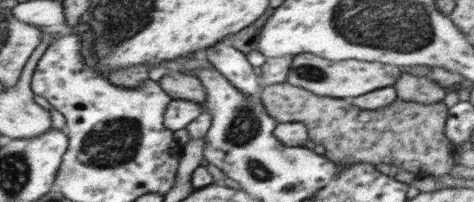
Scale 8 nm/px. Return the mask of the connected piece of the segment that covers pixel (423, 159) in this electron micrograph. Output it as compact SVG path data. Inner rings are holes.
M286 81L273 84L272 86L262 86L258 92L258 96L260 96L262 104L265 106L267 113L273 119L276 119L278 123L304 123L307 126L309 140L314 141L316 145L322 144L322 146L325 148L325 155L328 156L328 158L335 164L358 164L359 162L367 162L368 164L372 165L394 164L394 166L398 166L398 168L401 170L410 170L410 172L418 172L418 174L420 174L422 170L430 172L430 170L428 170L428 166L432 168L432 162L436 162L436 156L438 156L438 154L442 154L442 160L444 160L444 162L442 162L442 170L436 170L436 177L439 175L447 176L455 166L456 160L452 158L454 154L454 143L446 136L445 133L445 124L449 113L449 108L446 106L446 103L443 100L432 104L394 100L394 102L392 102L390 106L386 106L386 108L378 108L378 110L358 110L358 108L354 108L354 106L352 106L352 102L350 102L350 100L336 100L336 98L326 98L326 96L324 96L324 98L322 98L322 96L314 96L312 92L302 90L302 88L288 84Z

